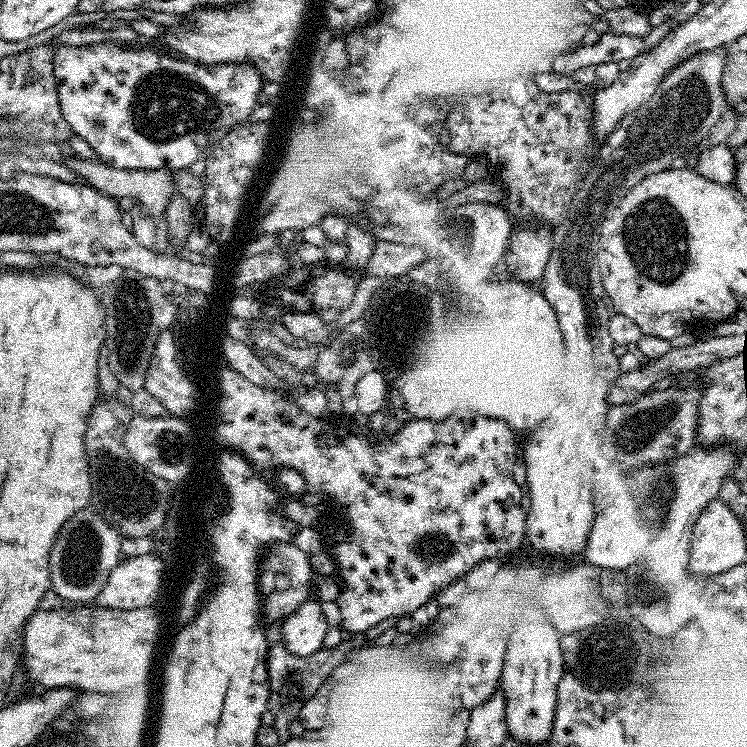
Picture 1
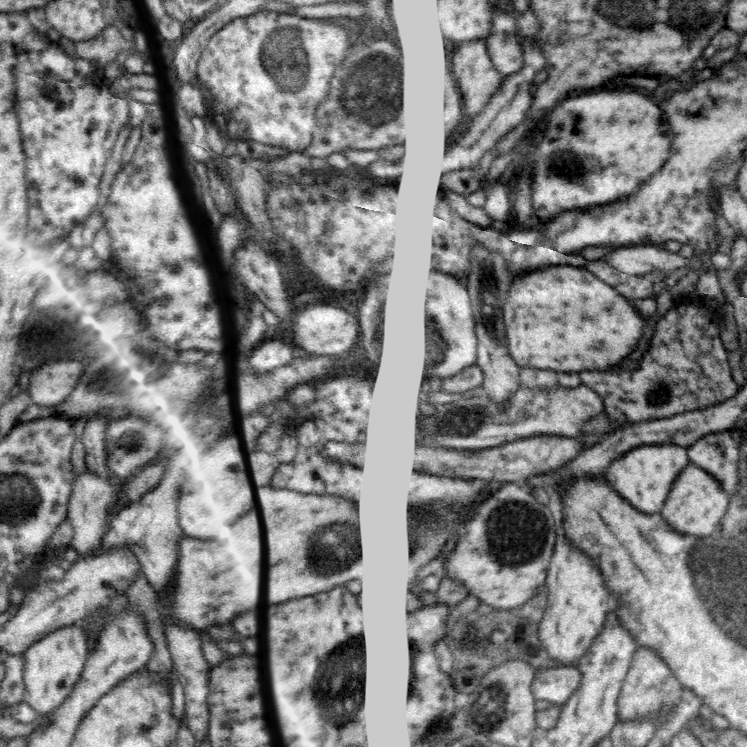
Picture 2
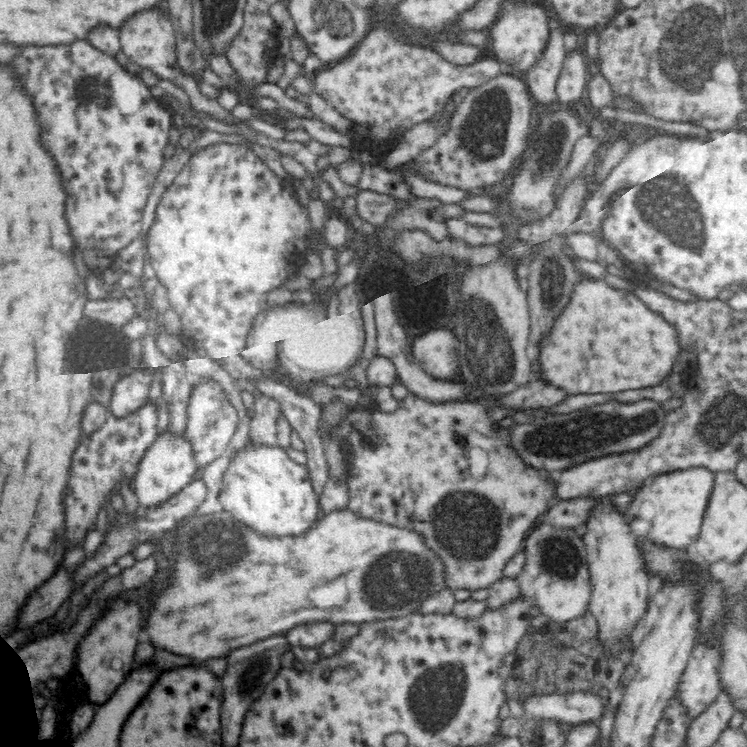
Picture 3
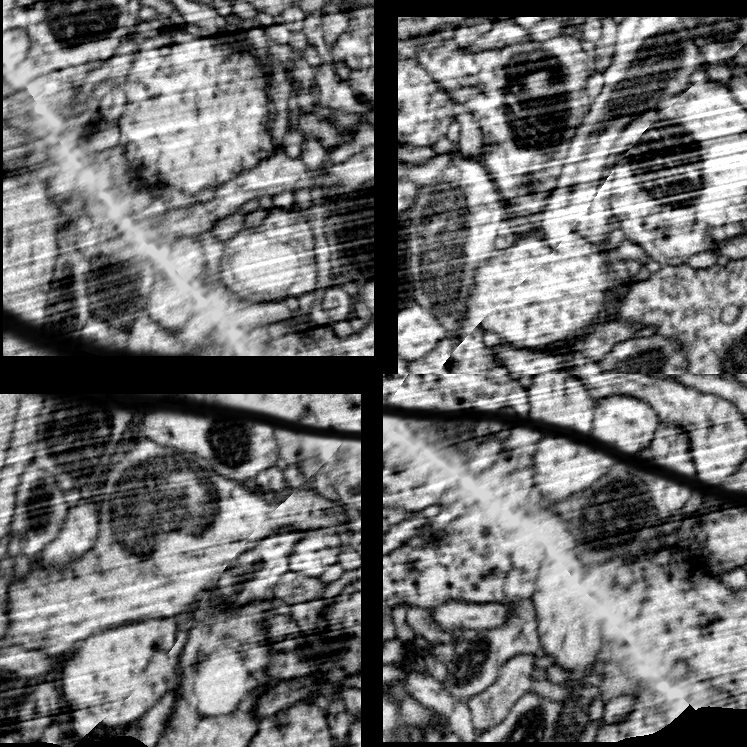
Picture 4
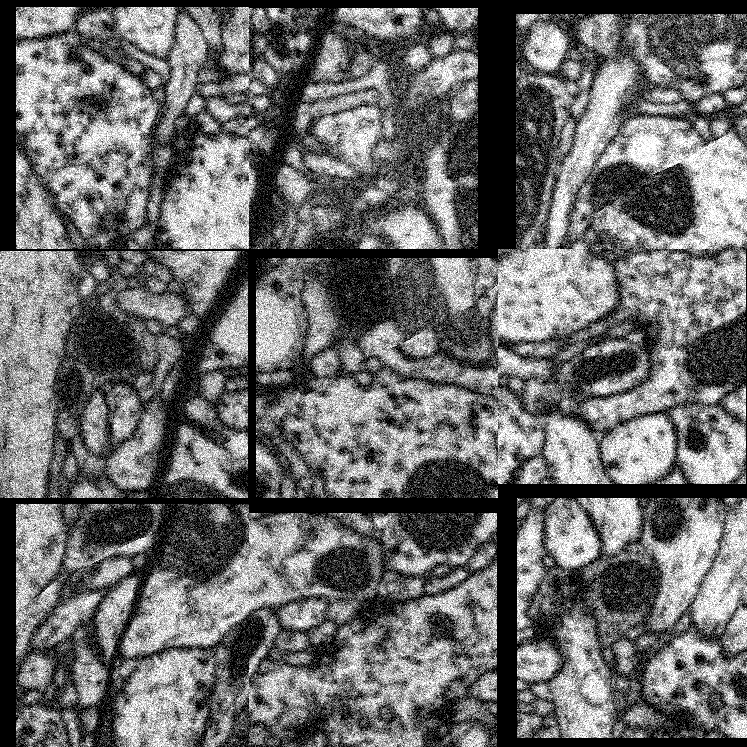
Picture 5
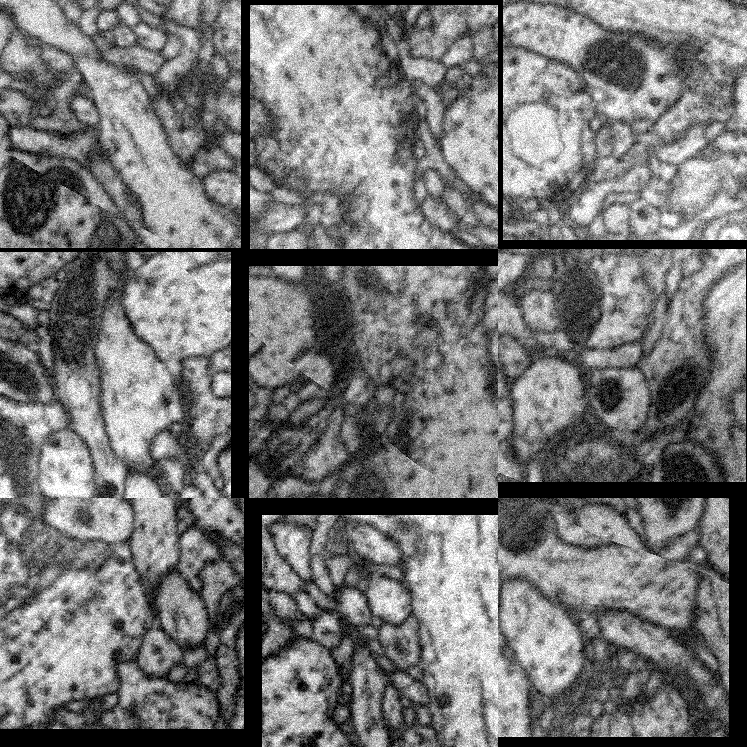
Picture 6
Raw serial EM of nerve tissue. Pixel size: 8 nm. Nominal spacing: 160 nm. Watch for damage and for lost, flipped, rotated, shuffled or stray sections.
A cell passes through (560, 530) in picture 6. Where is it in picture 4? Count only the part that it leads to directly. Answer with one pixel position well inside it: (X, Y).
(80, 527)

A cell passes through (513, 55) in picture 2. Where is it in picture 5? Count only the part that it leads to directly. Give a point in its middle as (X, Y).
(546, 45)

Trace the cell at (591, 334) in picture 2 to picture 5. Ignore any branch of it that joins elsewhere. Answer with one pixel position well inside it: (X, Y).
(552, 285)

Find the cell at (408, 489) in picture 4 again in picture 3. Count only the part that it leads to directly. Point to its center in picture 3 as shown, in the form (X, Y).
(450, 465)

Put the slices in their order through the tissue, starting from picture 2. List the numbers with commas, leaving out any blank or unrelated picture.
2, 3, 5, 4, 1, 6

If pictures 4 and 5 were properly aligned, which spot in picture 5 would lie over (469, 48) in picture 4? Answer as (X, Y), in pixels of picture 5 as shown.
(402, 78)

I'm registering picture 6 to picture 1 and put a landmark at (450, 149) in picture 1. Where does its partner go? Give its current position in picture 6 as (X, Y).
(279, 134)

